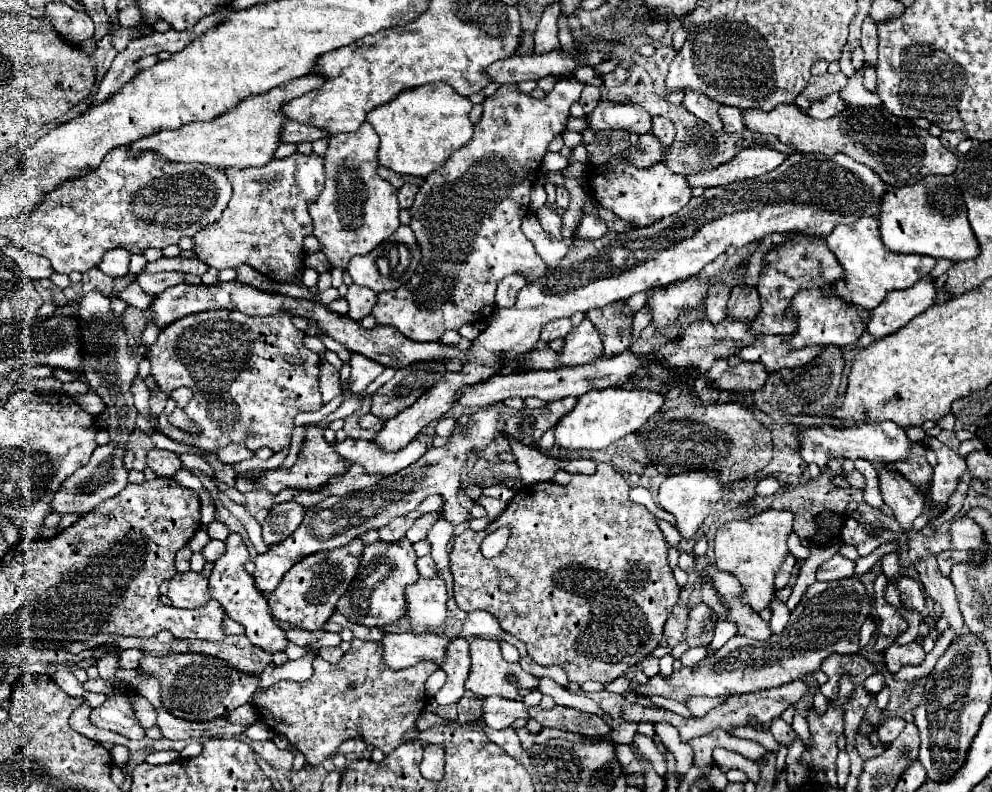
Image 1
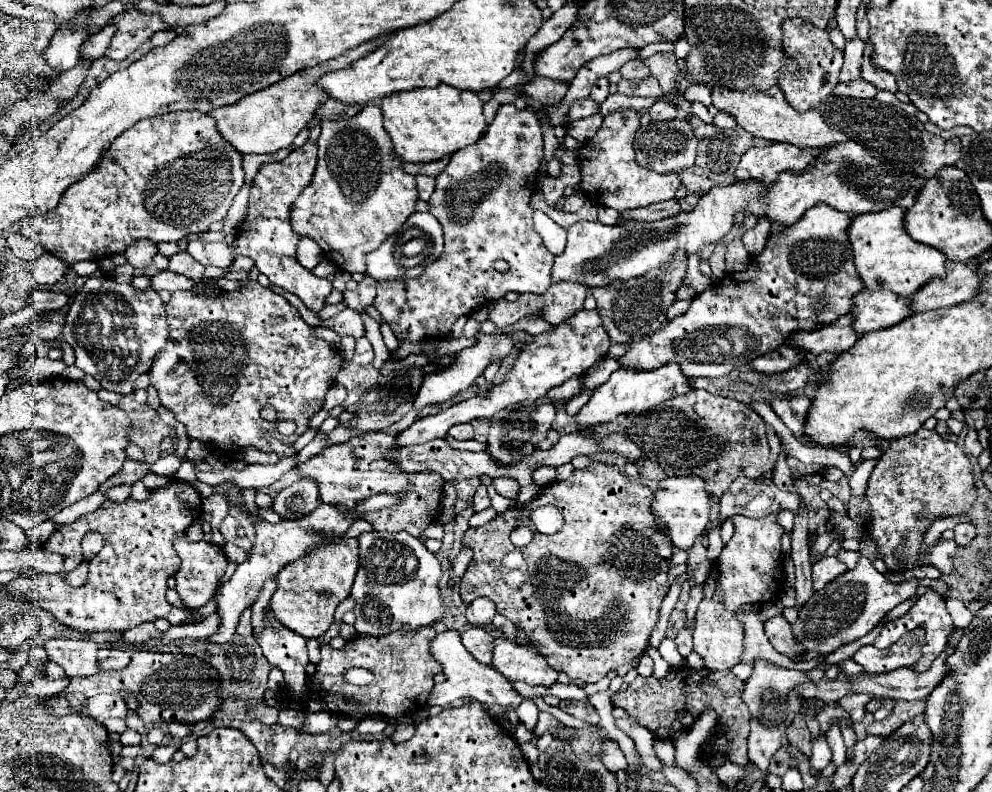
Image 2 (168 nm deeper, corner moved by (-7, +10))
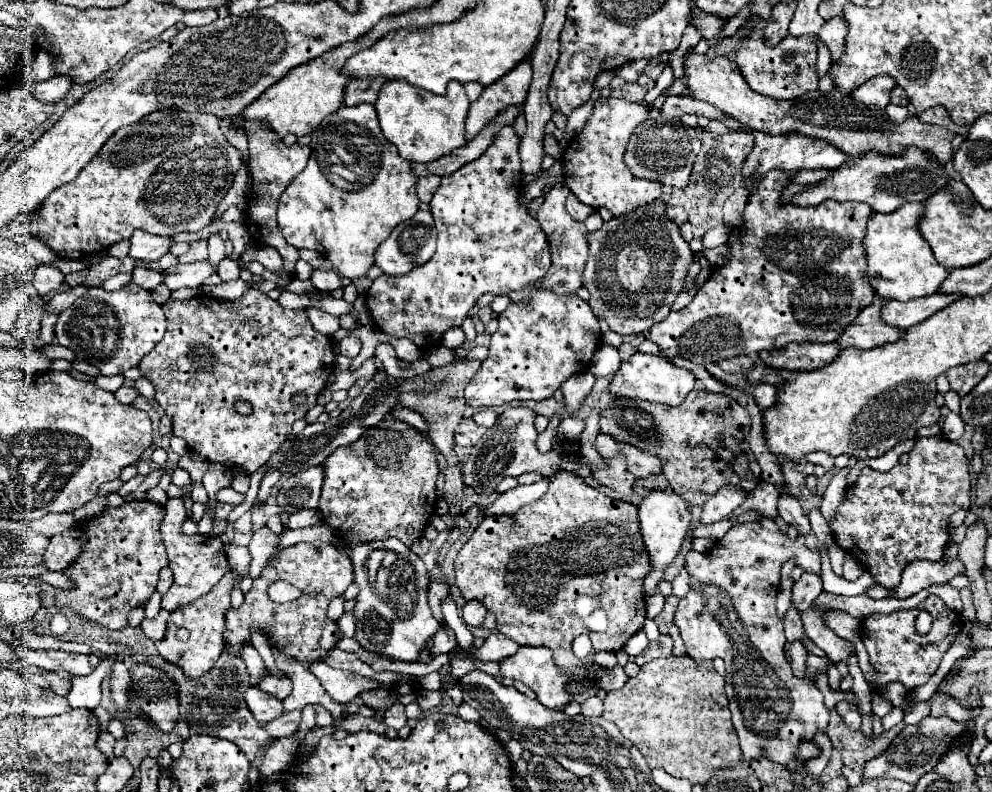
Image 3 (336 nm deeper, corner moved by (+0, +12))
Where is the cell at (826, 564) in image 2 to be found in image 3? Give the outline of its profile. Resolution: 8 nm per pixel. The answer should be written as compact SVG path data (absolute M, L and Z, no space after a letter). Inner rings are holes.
M804 572L802 578L792 588L792 600L798 604L798 610L804 612L814 606L820 592L822 592L822 576L816 572Z

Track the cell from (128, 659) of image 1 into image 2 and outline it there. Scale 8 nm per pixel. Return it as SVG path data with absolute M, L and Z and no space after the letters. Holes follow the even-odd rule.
M111 650L111 656L103 662L97 662L97 668L103 672L125 668L129 664L129 652L127 650Z

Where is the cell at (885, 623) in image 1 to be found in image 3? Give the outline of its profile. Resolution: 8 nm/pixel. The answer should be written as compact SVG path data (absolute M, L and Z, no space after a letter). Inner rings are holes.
M928 596L918 608L914 610L900 610L892 614L872 614L862 620L862 642L868 650L870 662L876 668L876 676L870 678L874 684L888 684L900 680L908 690L926 684L928 678L938 668L944 652L950 648L954 638L958 636L962 626L960 614L950 610L938 596ZM920 610L928 610L934 618L932 630L924 636L918 636L914 630L914 618Z

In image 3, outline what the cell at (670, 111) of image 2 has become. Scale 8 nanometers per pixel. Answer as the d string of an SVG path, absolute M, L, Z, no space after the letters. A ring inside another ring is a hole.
M668 96L660 108L660 114L666 118L680 118L684 114L698 114L698 116L706 116L710 120L718 120L724 114L718 108L712 108L706 102L700 102L696 98L690 96Z

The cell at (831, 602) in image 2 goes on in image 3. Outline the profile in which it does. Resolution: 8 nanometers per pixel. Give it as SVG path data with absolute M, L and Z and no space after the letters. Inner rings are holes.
M954 558L950 562L944 562L944 560L940 560L940 562L928 562L928 560L910 562L904 568L900 584L890 590L888 598L898 598L898 600L910 598L910 596L918 594L922 588L948 582L958 574L964 574L964 566L962 566L960 558Z

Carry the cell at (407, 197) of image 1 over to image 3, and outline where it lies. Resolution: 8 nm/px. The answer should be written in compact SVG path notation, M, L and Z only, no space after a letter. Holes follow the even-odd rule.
M424 176L424 178L418 178L416 192L418 192L420 202L428 202L432 198L434 190L438 188L438 184L440 184L440 176Z

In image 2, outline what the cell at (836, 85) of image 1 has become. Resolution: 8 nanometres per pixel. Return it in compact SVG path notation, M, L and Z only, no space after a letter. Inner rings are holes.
M785 20L783 22L783 52L789 58L793 58L801 68L799 76L787 72L787 74L781 74L779 82L777 82L785 94L785 100L795 110L809 110L833 92L833 88L839 82L837 76L841 72L843 52L833 46L833 42L829 40L829 34L825 30L815 28L811 22L807 24L803 20Z

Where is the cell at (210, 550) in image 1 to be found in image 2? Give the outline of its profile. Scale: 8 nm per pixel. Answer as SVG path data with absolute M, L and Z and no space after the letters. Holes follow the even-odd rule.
M227 516L227 518L221 522L221 528L219 528L219 532L223 534L225 542L233 542L233 540L237 538L237 528L239 528L239 522L237 522L237 518L233 518L233 516Z

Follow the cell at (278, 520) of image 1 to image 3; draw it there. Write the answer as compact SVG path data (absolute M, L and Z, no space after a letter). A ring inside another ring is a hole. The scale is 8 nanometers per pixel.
M312 466L304 472L292 474L278 490L278 506L294 514L302 508L318 508L318 498L320 498L320 488L322 488L322 468Z

